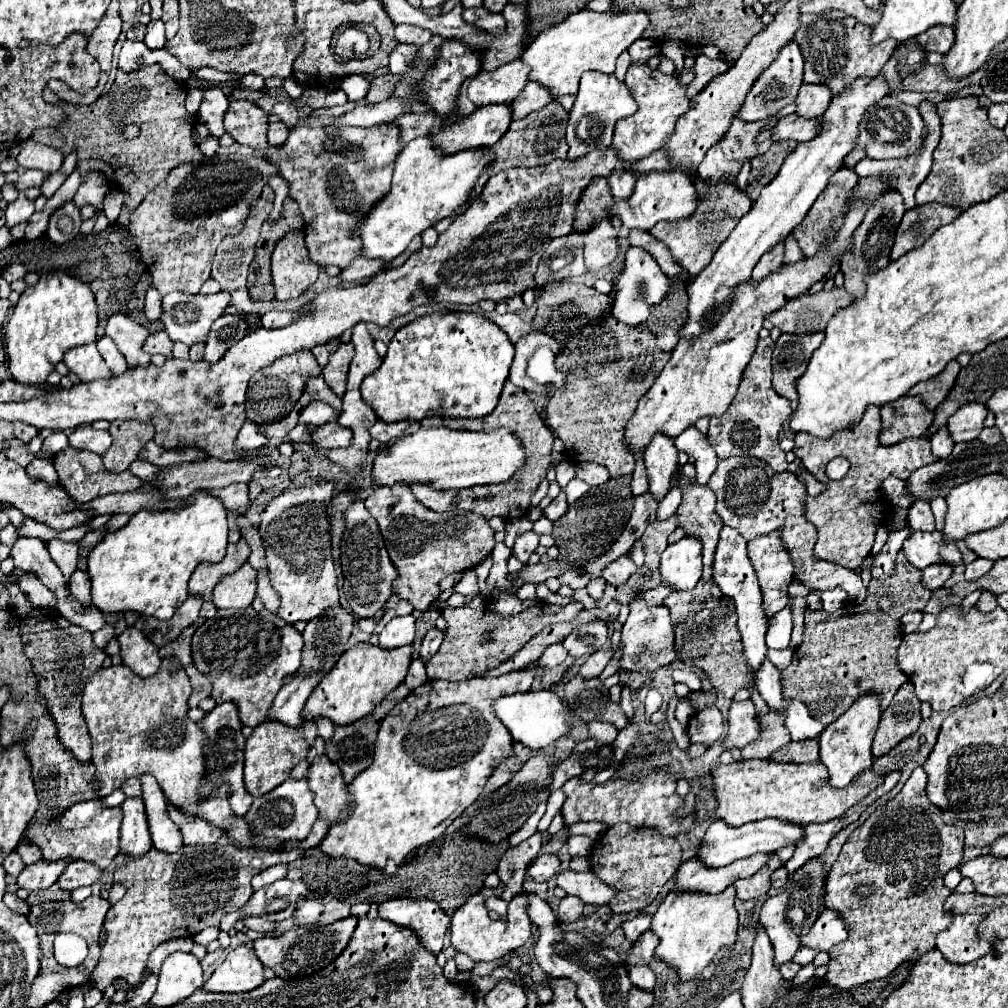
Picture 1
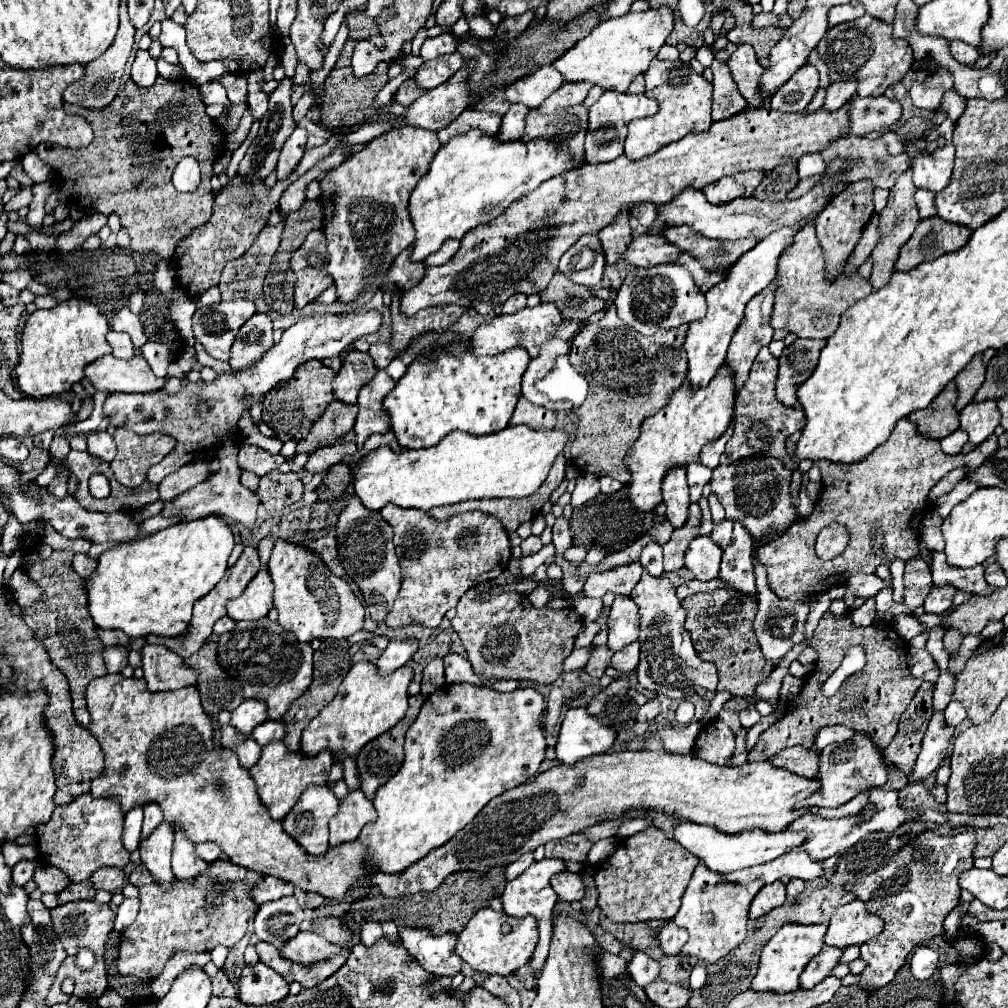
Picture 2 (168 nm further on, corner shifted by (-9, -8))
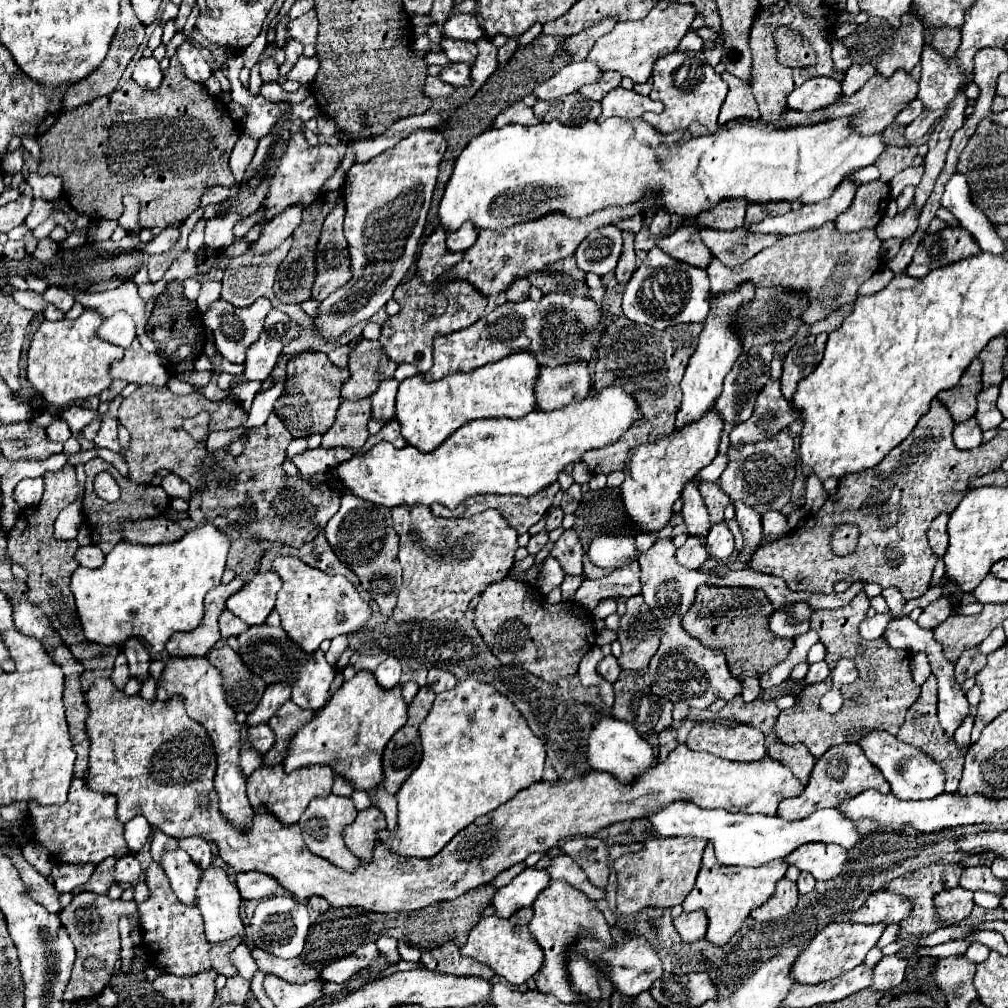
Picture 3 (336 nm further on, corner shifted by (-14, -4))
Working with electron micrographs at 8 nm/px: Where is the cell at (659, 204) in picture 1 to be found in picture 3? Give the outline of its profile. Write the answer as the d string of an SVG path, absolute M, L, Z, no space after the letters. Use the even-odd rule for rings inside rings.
M843 180L839 188L825 200L815 202L815 204L805 204L799 210L789 210L787 214L781 216L767 216L761 222L753 224L743 224L741 228L747 232L757 232L757 234L797 234L805 230L819 228L825 222L831 222L839 212L845 212L849 208L853 196L855 196L855 184L849 180Z

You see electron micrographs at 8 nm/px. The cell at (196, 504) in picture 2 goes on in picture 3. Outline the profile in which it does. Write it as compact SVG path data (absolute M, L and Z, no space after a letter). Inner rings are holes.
M246 381L241 385L230 389L230 393L237 396L244 410L248 412L251 409L253 399L259 391L261 384L261 381Z

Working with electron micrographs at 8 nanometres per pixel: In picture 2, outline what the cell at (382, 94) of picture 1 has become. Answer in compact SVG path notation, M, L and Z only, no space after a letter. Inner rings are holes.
M408 78L408 80L398 88L394 100L396 100L398 104L410 106L414 100L418 100L418 96L422 96L422 92L424 92L424 90L416 86L416 80L414 80L414 78Z

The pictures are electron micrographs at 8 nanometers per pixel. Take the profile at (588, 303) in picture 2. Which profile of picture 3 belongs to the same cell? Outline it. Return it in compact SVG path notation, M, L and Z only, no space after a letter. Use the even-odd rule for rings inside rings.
M575 258L559 260L559 264L551 264L543 272L527 276L533 286L537 286L543 294L549 292L565 292L571 296L589 296L591 290L585 284L585 272L581 272L575 264Z

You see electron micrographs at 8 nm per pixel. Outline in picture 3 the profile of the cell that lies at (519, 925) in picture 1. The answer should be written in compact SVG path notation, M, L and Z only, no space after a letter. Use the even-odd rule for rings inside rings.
M521 908L511 918L499 916L485 916L477 922L477 926L469 932L467 942L461 946L461 954L469 956L481 964L487 964L497 976L503 976L507 982L521 986L525 984L543 964L543 950L539 948L537 940L529 932L529 920L533 916L533 908ZM513 926L521 926L521 934L513 932Z

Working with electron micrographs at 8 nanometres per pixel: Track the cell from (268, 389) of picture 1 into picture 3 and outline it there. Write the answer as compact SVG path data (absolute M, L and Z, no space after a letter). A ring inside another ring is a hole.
M303 352L289 360L289 368L295 369L285 381L281 398L275 402L275 414L281 418L293 438L305 438L311 434L323 434L331 428L335 412L341 404L339 388L349 378L347 368L337 368L323 352Z

